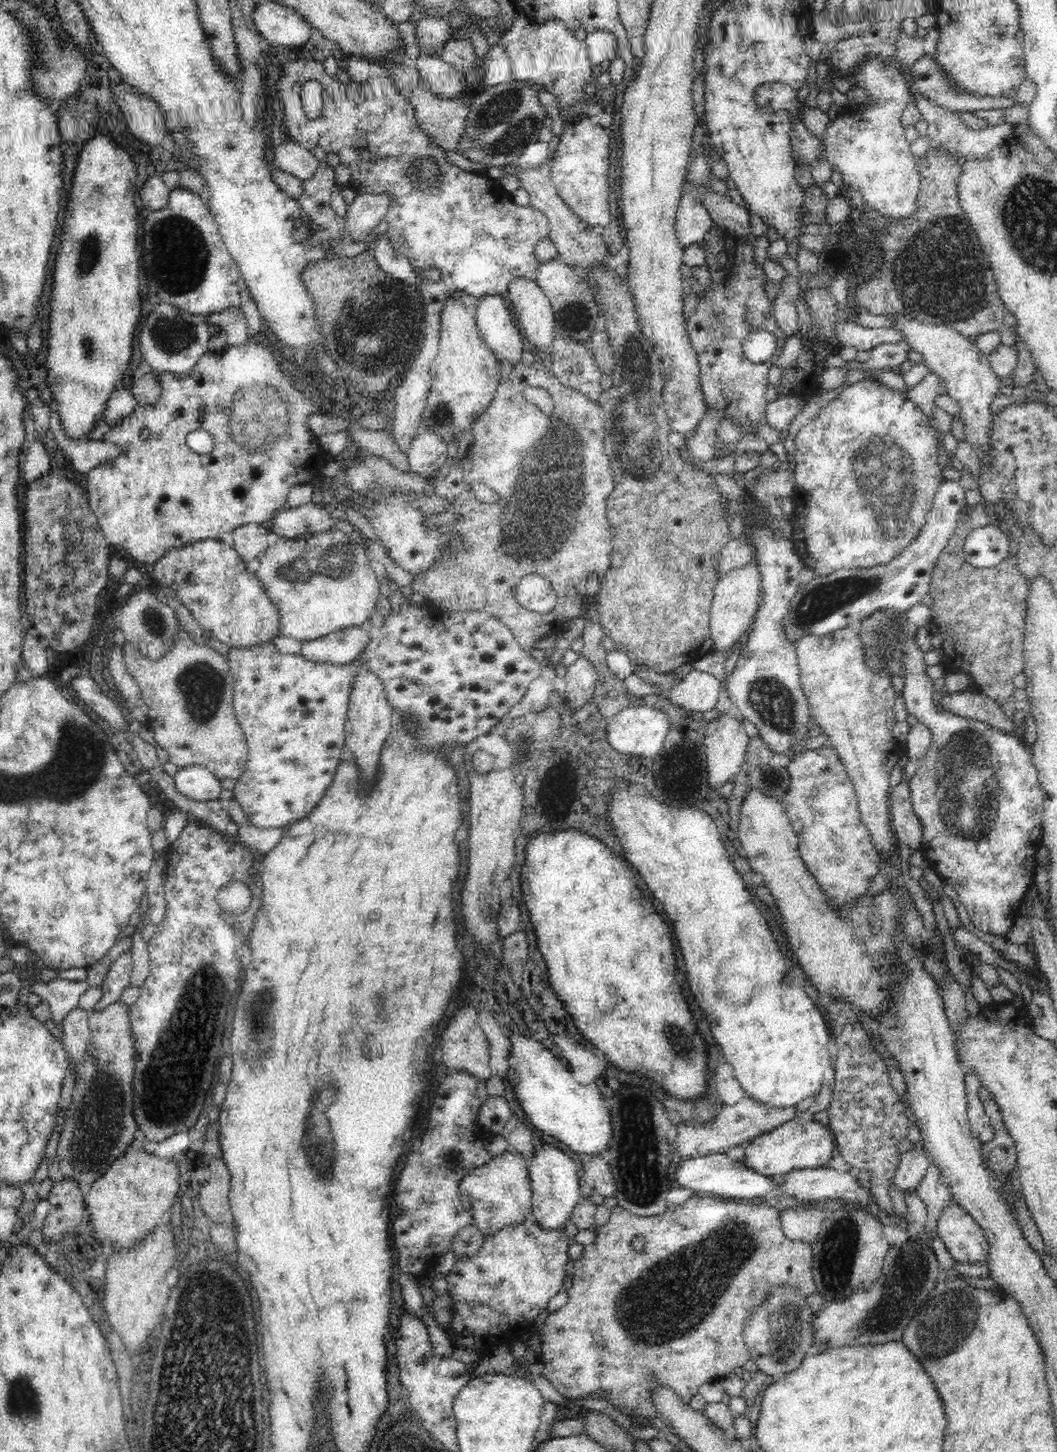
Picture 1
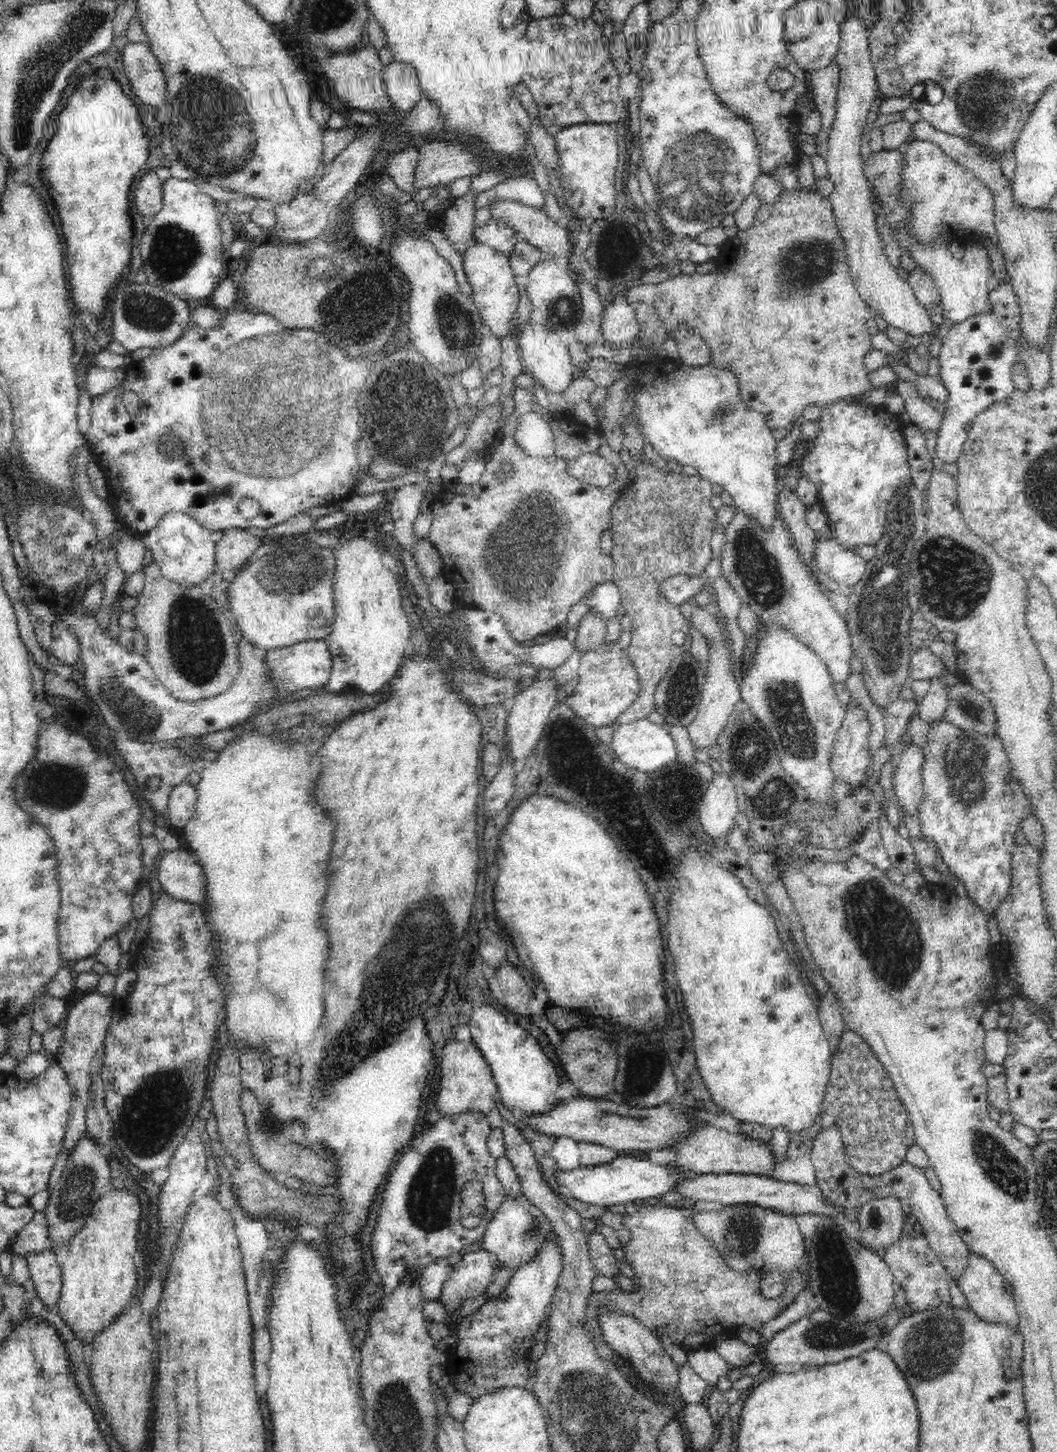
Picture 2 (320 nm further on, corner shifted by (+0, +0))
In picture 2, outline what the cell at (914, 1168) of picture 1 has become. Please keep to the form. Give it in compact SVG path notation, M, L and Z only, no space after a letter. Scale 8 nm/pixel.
M897 1196L869 1200L857 1212L856 1222L860 1226L858 1242L881 1253L899 1240L907 1220Z

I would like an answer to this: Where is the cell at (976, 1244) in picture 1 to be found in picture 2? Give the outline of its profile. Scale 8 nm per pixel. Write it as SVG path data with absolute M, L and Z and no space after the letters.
M971 1252L967 1259L967 1265L958 1279L957 1286L966 1297L969 1308L974 1310L978 1318L985 1319L986 1322L1006 1322L1009 1323L1009 1326L1018 1327L1016 1303L1011 1294L1005 1290L1005 1278L992 1262Z

